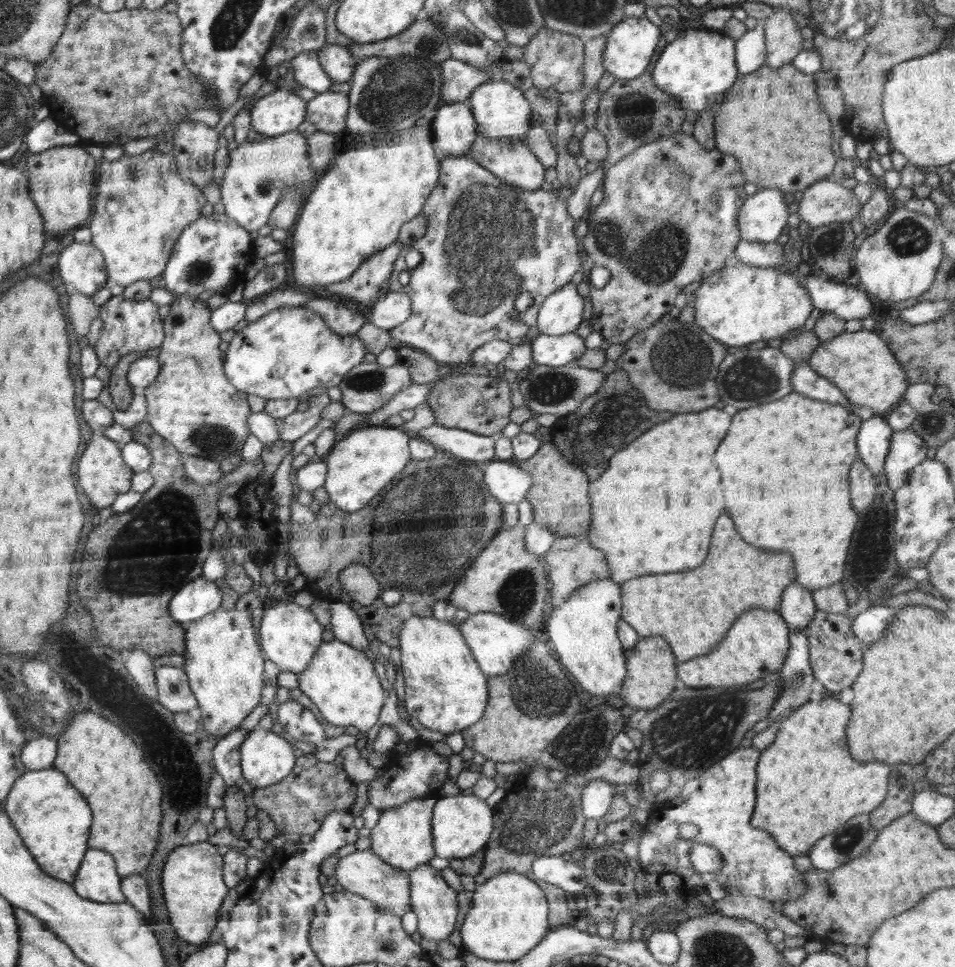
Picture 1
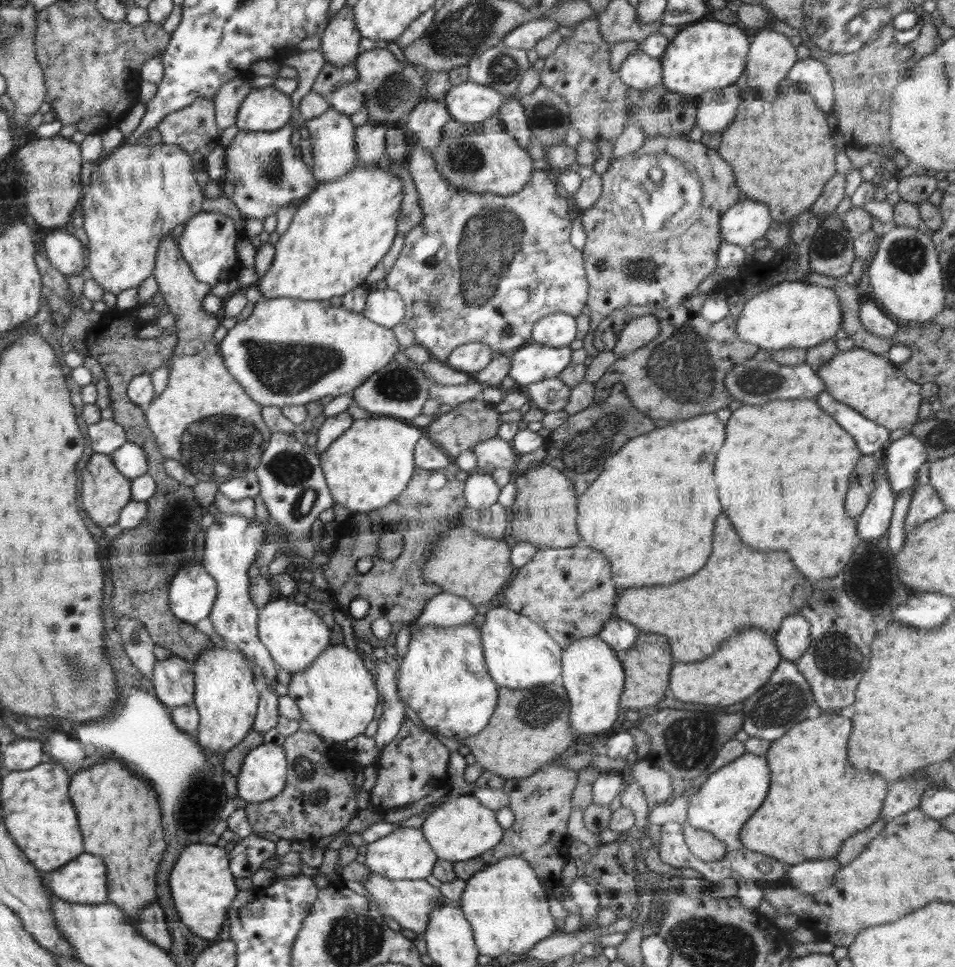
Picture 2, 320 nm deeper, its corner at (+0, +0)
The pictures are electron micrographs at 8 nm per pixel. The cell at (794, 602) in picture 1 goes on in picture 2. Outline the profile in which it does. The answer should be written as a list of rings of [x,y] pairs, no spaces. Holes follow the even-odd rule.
[[[801,615],[787,616],[774,636],[775,645],[782,660],[797,661],[808,650],[810,638],[810,623]]]

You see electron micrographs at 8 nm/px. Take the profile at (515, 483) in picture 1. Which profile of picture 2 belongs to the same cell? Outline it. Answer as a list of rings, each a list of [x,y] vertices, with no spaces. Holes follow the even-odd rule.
[[[474,471],[465,479],[464,500],[468,508],[486,508],[497,502],[500,488],[491,473]]]

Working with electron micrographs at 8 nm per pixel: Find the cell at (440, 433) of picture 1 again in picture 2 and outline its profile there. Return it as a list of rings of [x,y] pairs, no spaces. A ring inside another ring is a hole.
[[[499,436],[477,444],[472,450],[478,460],[477,471],[491,473],[496,468],[514,471],[520,458],[514,451],[511,441],[503,440]]]

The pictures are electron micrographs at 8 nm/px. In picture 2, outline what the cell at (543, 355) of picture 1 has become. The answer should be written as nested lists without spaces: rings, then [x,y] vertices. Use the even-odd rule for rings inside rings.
[[[528,342],[512,356],[512,366],[508,376],[516,387],[527,387],[534,382],[552,378],[570,365],[572,350],[570,346],[552,347]]]

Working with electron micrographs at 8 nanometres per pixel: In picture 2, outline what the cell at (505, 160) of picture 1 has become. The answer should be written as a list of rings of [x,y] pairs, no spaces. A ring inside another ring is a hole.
[[[457,121],[448,122],[444,127],[444,138],[430,149],[436,170],[456,188],[470,192],[493,192],[494,194],[514,194],[531,180],[533,158],[526,148],[522,148],[517,140],[506,132],[488,132],[488,134],[460,134]]]

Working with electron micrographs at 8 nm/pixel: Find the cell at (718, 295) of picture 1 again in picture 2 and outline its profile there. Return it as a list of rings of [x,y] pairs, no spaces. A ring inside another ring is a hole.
[[[784,281],[746,302],[736,320],[736,334],[740,340],[758,346],[761,353],[769,354],[790,347],[808,350],[822,345],[836,338],[841,324],[840,301],[831,288],[804,281]]]

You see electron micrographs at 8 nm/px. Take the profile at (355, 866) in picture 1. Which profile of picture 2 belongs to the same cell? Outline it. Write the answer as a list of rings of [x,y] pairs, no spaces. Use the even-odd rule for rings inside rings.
[[[368,872],[368,876],[361,880],[360,883],[375,898],[374,902],[376,902],[382,914],[392,917],[404,929],[410,929],[418,935],[426,933],[427,926],[429,926],[430,913],[433,912],[435,904],[441,898],[439,888],[430,885],[426,879],[390,880],[372,872]]]

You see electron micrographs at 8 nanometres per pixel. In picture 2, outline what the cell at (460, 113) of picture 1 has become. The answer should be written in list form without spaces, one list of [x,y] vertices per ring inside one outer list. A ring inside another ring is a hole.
[[[427,97],[416,103],[402,124],[413,132],[416,146],[430,150],[441,141],[442,129],[450,121],[445,102]]]

